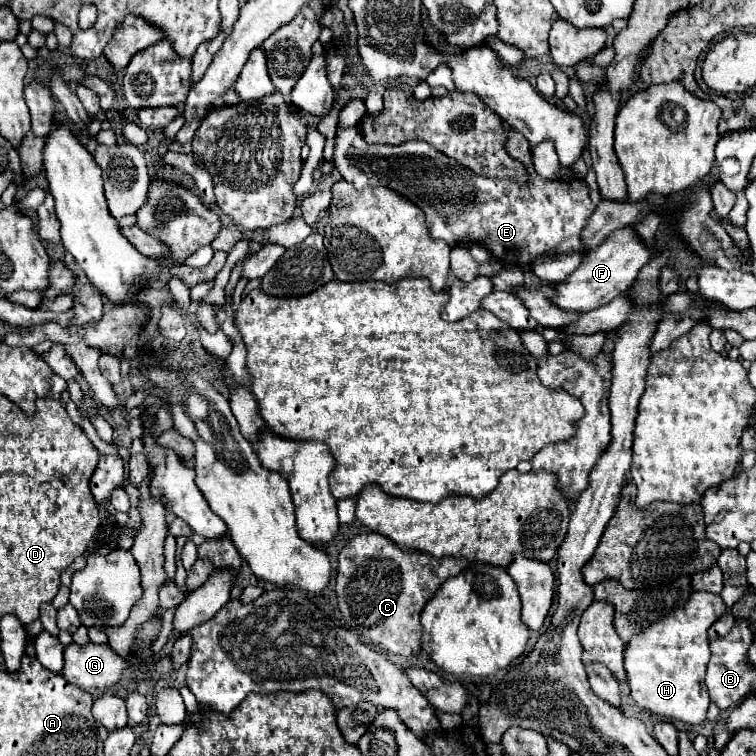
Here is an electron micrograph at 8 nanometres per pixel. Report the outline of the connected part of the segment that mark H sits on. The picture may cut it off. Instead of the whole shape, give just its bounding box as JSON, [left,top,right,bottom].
[625,591,725,725]

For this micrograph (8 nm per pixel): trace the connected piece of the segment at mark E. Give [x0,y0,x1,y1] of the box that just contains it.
[333,127,595,265]

